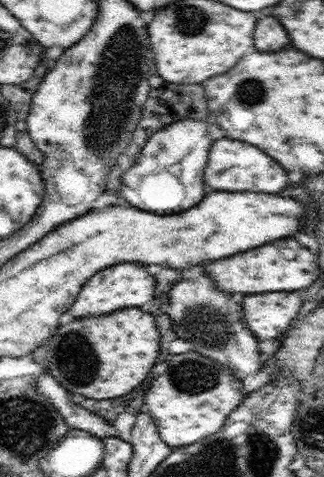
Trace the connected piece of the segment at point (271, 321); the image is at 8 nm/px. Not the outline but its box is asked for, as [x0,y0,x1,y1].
[243,292,302,339]

